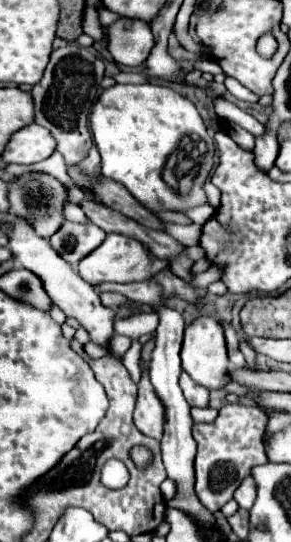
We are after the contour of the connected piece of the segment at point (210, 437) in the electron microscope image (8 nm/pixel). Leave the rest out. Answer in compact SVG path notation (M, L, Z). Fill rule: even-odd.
M225 405L219 409L219 417L213 423L195 423L193 437L197 441L195 457L195 493L197 499L211 511L219 511L241 485L241 481L251 473L251 467L267 463L265 453L265 431L269 417L259 407L245 405Z

